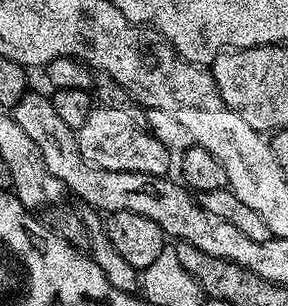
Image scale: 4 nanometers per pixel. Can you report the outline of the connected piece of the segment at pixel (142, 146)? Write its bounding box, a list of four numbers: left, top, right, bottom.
[78,105,173,177]

